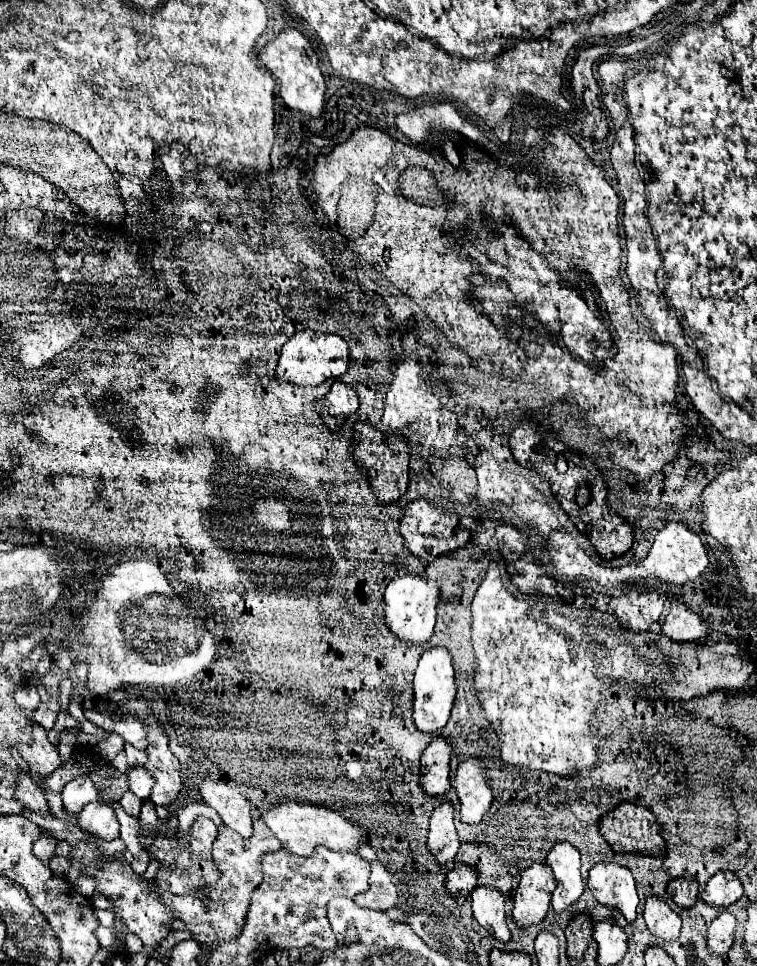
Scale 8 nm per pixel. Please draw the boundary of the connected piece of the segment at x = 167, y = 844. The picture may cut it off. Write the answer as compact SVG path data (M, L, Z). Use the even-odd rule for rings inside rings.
M198 817L192 825L192 841L188 847L184 847L182 851L174 851L178 847L176 837L166 839L166 837L156 837L154 845L148 847L148 851L160 861L160 871L156 875L156 883L158 887L172 891L176 895L184 895L184 893L194 893L198 895L204 903L208 903L208 893L206 889L216 883L216 879L220 879L220 869L216 867L214 859L212 859L212 845L216 841L218 835L218 827L206 819L206 817Z

